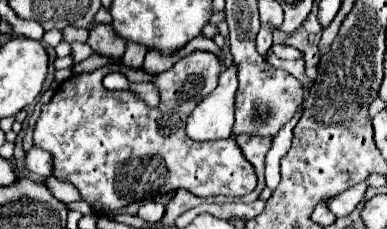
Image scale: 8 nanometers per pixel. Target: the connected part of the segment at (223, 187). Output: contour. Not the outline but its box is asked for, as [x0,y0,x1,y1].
[34,52,256,212]

